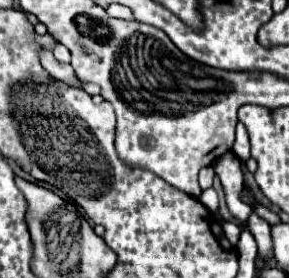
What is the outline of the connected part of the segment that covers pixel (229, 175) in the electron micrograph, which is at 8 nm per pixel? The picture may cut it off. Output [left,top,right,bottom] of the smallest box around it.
[214,153,252,223]

